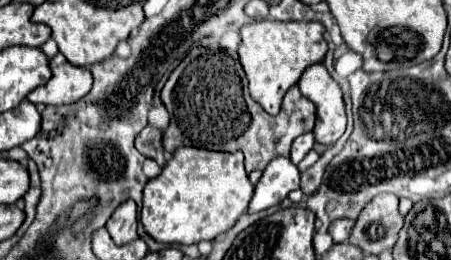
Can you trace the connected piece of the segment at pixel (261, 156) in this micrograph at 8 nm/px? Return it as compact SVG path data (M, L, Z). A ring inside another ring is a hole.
M194 47L180 63L178 67L170 73L164 89L162 89L162 103L166 105L170 113L170 125L164 131L162 143L164 149L174 153L180 143L182 145L192 145L192 147L202 147L202 149L212 149L212 151L242 151L244 153L244 163L246 171L264 171L266 165L276 159L276 157L288 157L290 155L290 145L298 135L304 135L312 131L314 121L316 121L316 107L312 101L308 101L298 85L290 87L288 93L284 95L282 109L278 115L266 113L248 93L248 81L242 71L242 65L238 61L236 51L228 49L206 49L206 47Z

